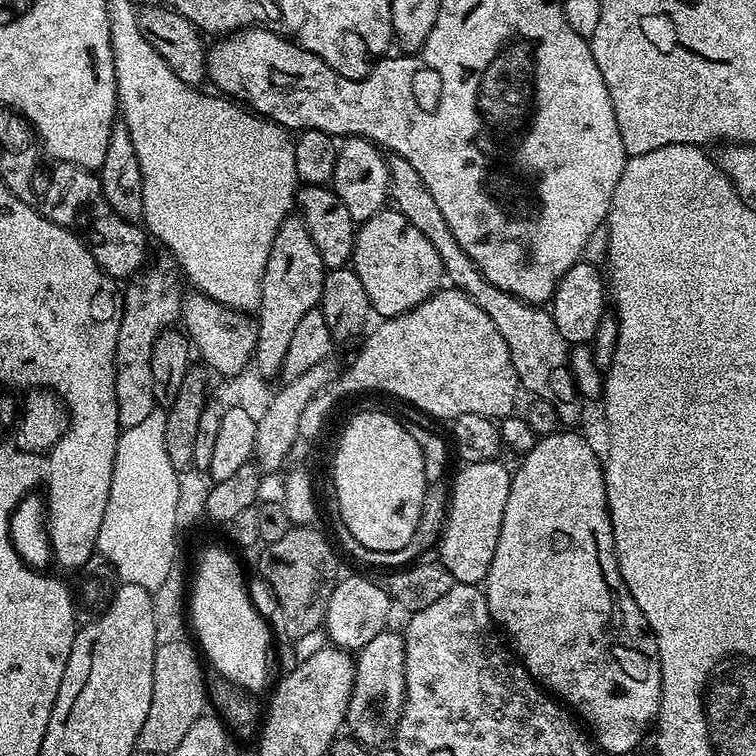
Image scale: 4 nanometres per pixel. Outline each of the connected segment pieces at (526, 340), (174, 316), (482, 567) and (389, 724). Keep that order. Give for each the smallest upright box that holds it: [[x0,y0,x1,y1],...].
[[387,154,583,426],[114,258,185,429],[439,459,512,585],[347,628,405,746]]

